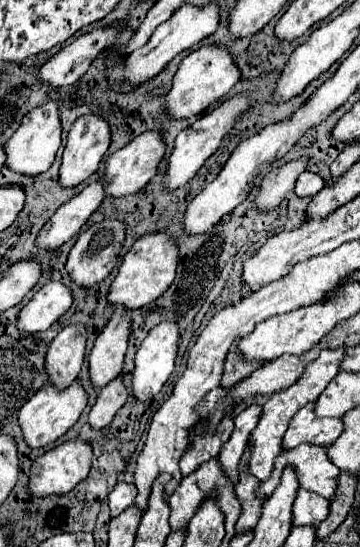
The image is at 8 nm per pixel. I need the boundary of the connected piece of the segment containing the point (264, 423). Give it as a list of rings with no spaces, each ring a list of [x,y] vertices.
[[[324,349],[320,351],[320,357],[314,361],[314,363],[308,363],[302,377],[290,385],[288,389],[280,391],[280,393],[274,393],[264,405],[262,405],[262,413],[260,413],[260,421],[256,425],[256,429],[250,433],[250,461],[248,461],[248,471],[258,477],[260,481],[262,479],[268,479],[270,477],[270,471],[274,467],[274,459],[278,457],[278,453],[282,451],[282,435],[286,431],[286,425],[288,421],[308,403],[314,403],[318,399],[318,395],[326,389],[326,385],[338,375],[338,369],[340,369],[340,361],[342,361],[342,355],[344,355],[344,349]]]

